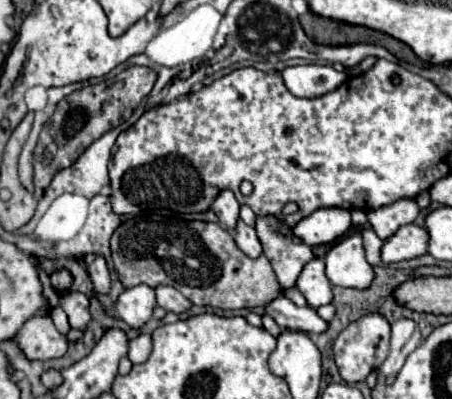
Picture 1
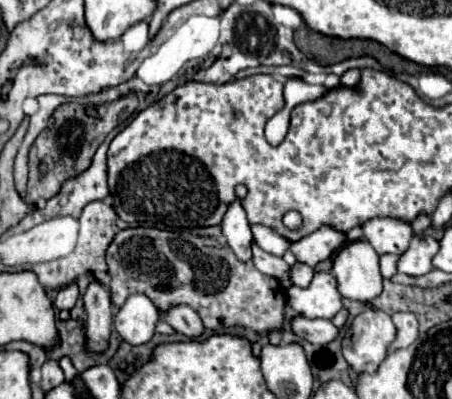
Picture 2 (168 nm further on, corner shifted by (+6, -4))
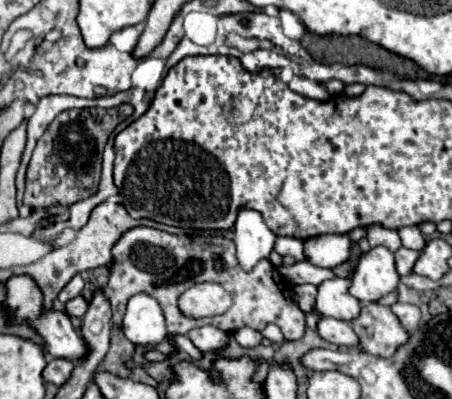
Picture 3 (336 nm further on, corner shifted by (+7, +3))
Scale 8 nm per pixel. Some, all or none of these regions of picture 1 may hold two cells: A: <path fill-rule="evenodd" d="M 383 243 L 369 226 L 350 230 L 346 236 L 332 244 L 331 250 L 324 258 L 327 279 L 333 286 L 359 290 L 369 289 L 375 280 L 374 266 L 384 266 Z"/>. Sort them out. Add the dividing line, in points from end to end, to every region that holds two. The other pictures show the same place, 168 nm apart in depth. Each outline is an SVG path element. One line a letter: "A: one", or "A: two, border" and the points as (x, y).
A: two, border (359, 229), (365, 248), (366, 259), (373, 266)

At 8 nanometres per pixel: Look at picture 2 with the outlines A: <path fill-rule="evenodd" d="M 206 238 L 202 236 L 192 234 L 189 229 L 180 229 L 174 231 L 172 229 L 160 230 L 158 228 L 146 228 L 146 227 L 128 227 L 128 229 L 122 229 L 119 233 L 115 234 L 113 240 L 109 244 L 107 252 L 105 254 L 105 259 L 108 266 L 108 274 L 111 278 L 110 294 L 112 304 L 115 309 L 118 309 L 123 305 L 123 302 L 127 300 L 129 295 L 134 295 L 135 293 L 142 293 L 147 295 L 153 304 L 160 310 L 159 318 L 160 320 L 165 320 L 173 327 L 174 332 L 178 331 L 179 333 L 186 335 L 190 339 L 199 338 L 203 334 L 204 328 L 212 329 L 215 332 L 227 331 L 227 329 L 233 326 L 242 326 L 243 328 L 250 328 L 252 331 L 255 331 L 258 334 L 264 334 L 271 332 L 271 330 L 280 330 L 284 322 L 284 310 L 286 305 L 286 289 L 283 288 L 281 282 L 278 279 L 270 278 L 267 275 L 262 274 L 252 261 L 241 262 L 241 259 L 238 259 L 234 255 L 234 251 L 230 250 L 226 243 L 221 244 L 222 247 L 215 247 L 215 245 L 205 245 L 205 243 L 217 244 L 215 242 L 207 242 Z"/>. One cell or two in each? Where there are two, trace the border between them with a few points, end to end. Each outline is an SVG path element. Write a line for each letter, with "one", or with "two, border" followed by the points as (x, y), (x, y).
A: two, border (160, 311), (180, 302), (186, 303), (196, 312), (204, 327)

